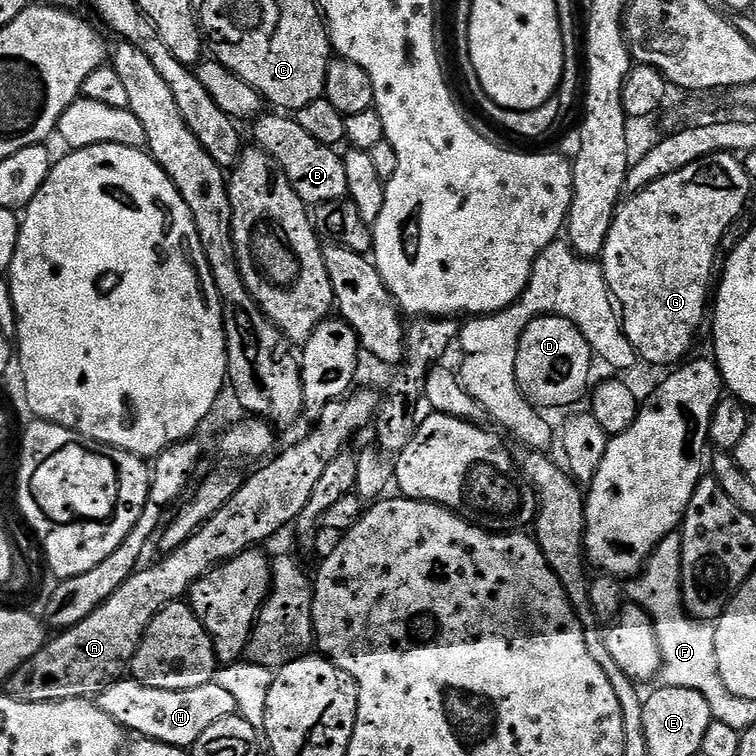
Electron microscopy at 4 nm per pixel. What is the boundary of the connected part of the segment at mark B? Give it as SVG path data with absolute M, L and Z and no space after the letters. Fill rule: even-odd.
M264 114L255 121L257 124L254 144L267 156L271 156L273 165L282 173L283 179L288 181L294 194L298 194L298 198L308 206L345 199L348 195L348 187L346 166L341 153L335 147L314 142L314 138L310 138L310 134L306 134L306 130L298 126L296 119L284 114L272 115L276 116Z

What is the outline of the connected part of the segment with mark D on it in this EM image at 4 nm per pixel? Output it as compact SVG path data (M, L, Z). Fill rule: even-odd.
M539 316L526 326L520 345L516 347L516 381L524 399L535 404L537 408L568 408L571 404L578 403L583 396L585 399L590 388L588 379L592 376L592 360L594 361L592 348L569 320L562 316Z

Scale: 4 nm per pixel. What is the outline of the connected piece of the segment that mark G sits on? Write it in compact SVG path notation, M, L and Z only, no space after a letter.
M719 152L718 154L710 154L674 174L666 174L662 178L658 178L650 186L643 188L641 192L629 195L617 208L616 217L610 226L610 234L606 238L602 253L604 277L608 283L608 288L612 291L613 301L618 305L619 311L622 313L622 323L626 338L634 346L637 357L643 363L645 360L648 364L672 364L668 366L676 366L685 359L683 356L691 350L692 343L696 340L696 331L699 330L700 323L703 320L705 323L706 320L706 309L710 304L710 285L714 280L712 267L716 264L716 251L719 250L720 243L723 242L724 235L728 232L728 227L743 214L744 207L748 204L748 195L752 192L752 184L754 184L753 177L749 176L746 169L744 169L743 159L739 155L730 152Z

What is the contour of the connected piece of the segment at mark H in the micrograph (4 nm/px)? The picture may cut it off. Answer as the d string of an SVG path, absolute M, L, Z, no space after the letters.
M121 678L101 690L98 703L102 710L106 710L106 714L110 714L110 718L114 718L114 722L118 722L129 733L137 732L135 735L145 740L157 740L187 749L191 749L192 744L202 738L205 730L214 726L214 722L222 722L222 718L237 715L233 695L215 682L206 686L194 686L194 690L158 690L154 686L139 684L131 678Z

